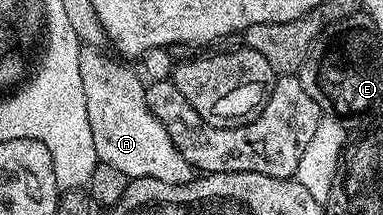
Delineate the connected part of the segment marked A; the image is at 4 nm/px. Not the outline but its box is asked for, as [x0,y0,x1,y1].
[81,46,193,183]

